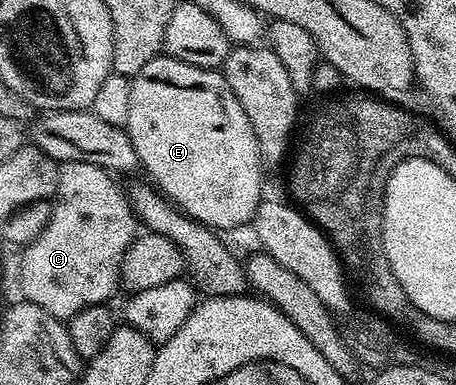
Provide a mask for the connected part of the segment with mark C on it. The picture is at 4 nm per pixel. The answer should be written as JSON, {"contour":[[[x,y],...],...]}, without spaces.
{"contour":[[[88,162],[62,163],[51,218],[43,231],[22,247],[23,255],[17,258],[24,299],[45,308],[54,318],[66,320],[86,306],[110,303],[111,293],[120,289],[123,257],[137,237],[137,219],[131,210],[130,197],[114,180],[108,171]]]}

